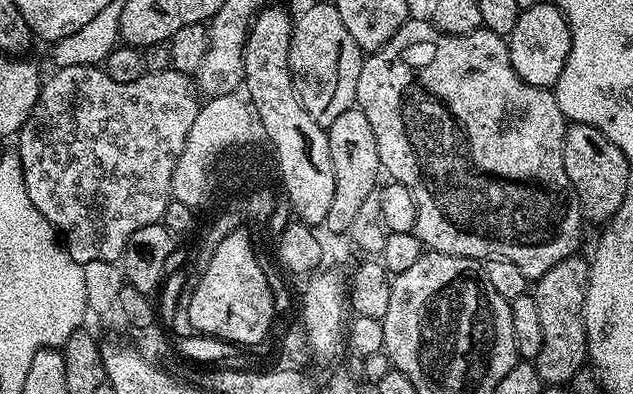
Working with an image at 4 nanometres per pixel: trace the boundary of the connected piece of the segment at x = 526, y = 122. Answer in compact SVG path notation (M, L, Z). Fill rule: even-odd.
M408 18L376 52L370 53L361 66L361 78L357 78L357 94L355 104L369 118L369 126L373 126L373 134L377 138L377 154L379 167L387 172L392 181L405 186L413 194L413 202L417 202L417 222L414 233L418 236L424 249L441 254L464 256L470 260L504 260L518 266L521 274L525 274L528 281L534 282L545 274L545 270L553 270L557 262L576 255L580 251L579 243L583 240L583 224L585 217L583 209L569 182L569 174L565 174L565 134L569 123L564 116L561 106L557 106L554 91L529 86L513 70L513 62L509 58L507 41L502 36L486 30L480 30L464 36L451 36L431 23L430 19L415 20Z

